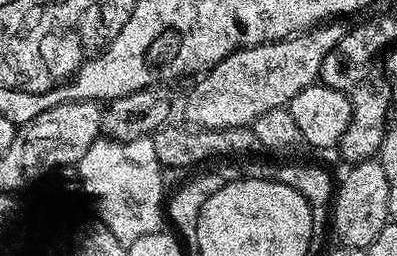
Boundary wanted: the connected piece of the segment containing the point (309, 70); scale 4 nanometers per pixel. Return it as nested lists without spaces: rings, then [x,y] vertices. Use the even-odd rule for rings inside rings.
[[[329,20],[282,42],[236,50],[195,79],[196,87],[184,102],[184,114],[189,118],[185,119],[193,127],[206,130],[238,128],[251,126],[255,118],[262,116],[262,112],[270,112],[270,108],[287,107],[302,88],[317,85],[326,56],[330,56],[338,40],[348,34],[350,26],[346,23],[344,20]]]

